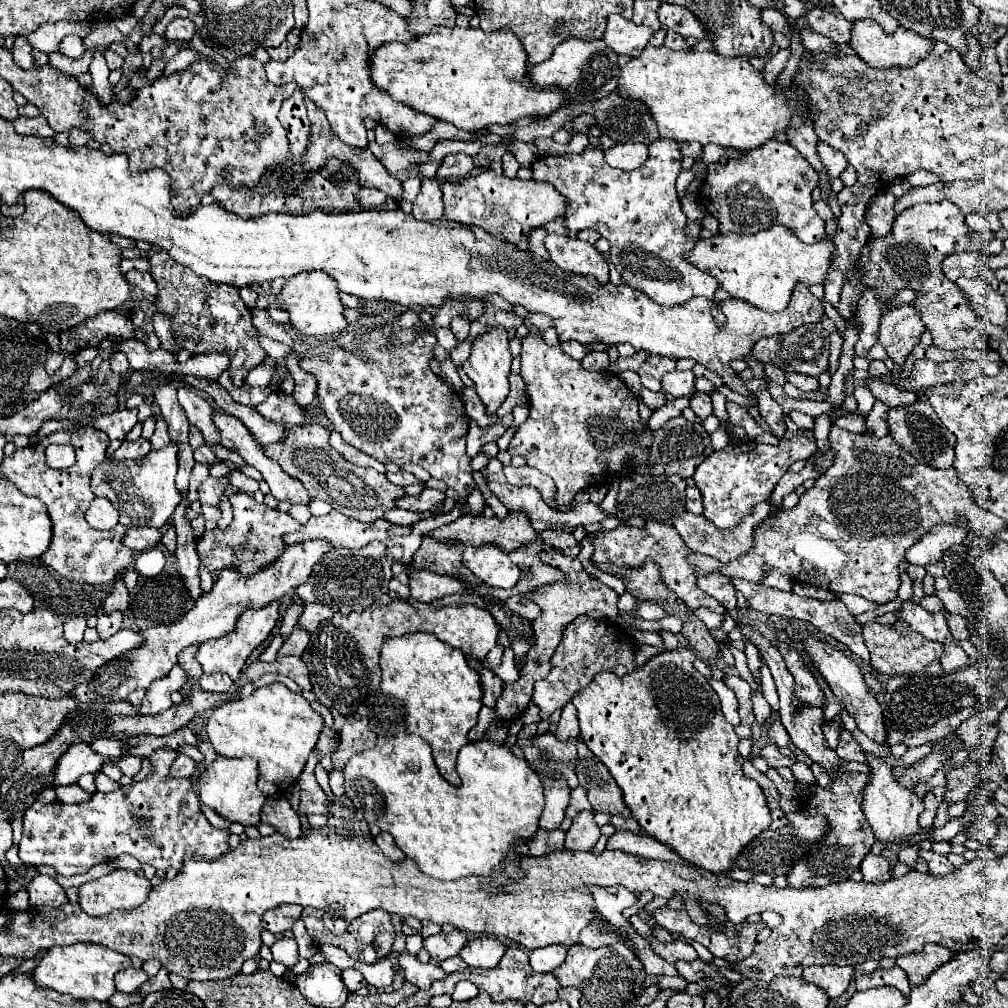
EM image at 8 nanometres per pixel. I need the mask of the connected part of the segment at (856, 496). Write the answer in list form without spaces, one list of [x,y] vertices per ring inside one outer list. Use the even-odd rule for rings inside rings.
[[[836,425],[830,431],[830,445],[834,449],[832,467],[816,479],[812,489],[806,489],[796,507],[778,509],[756,525],[754,545],[746,555],[722,565],[714,557],[692,551],[688,561],[694,573],[700,577],[716,571],[728,579],[738,577],[760,583],[762,571],[776,567],[802,583],[854,593],[884,605],[898,597],[898,563],[904,561],[906,549],[928,527],[964,515],[970,531],[980,535],[1006,531],[1004,525],[984,525],[984,509],[972,501],[970,491],[958,479],[954,467],[932,469],[920,465],[912,455],[902,453],[902,447],[896,447],[888,435],[882,439],[866,433],[852,435]],[[908,531],[912,531],[912,539]]]

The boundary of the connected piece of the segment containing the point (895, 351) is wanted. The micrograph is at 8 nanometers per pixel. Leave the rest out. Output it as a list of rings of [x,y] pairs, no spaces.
[[[900,305],[888,309],[880,319],[880,337],[878,341],[888,351],[888,357],[894,363],[904,363],[912,347],[920,341],[924,333],[924,323],[916,315],[912,305]]]

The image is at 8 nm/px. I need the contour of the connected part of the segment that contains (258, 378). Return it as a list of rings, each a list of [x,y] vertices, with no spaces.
[[[266,357],[258,367],[254,367],[248,373],[246,383],[248,385],[268,385],[274,377],[274,371],[276,371],[276,361],[272,357]]]

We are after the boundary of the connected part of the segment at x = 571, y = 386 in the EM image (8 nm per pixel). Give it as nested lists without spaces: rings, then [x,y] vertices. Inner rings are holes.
[[[530,329],[528,337],[522,341],[522,379],[526,383],[526,401],[530,405],[530,417],[518,427],[508,453],[522,455],[528,467],[536,467],[538,471],[552,477],[558,493],[558,505],[566,507],[574,499],[574,495],[582,489],[592,485],[604,483],[614,479],[620,469],[622,461],[628,453],[636,459],[644,459],[644,451],[638,449],[636,441],[646,425],[638,415],[638,399],[636,395],[624,385],[620,377],[610,371],[586,371],[580,361],[564,355],[560,347],[548,347],[542,341],[542,335],[536,329]]]

